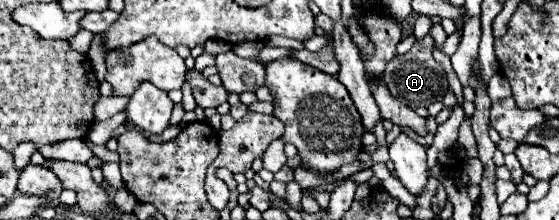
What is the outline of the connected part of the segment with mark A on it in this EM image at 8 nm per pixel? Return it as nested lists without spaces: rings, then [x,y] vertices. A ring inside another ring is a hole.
[[[428,34],[428,36],[424,36],[424,40],[414,42],[414,46],[412,46],[412,50],[408,54],[396,56],[388,64],[388,70],[384,74],[384,84],[390,90],[390,94],[394,98],[398,98],[400,102],[404,102],[406,106],[410,106],[410,108],[418,108],[418,106],[428,108],[432,102],[442,102],[444,94],[448,92],[446,72],[434,60],[432,48],[434,48],[434,38]]]

